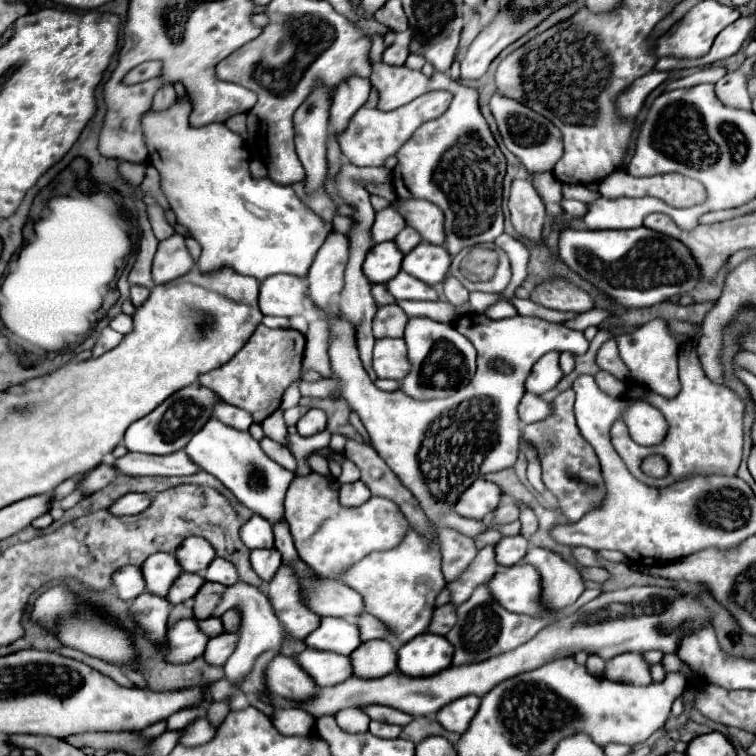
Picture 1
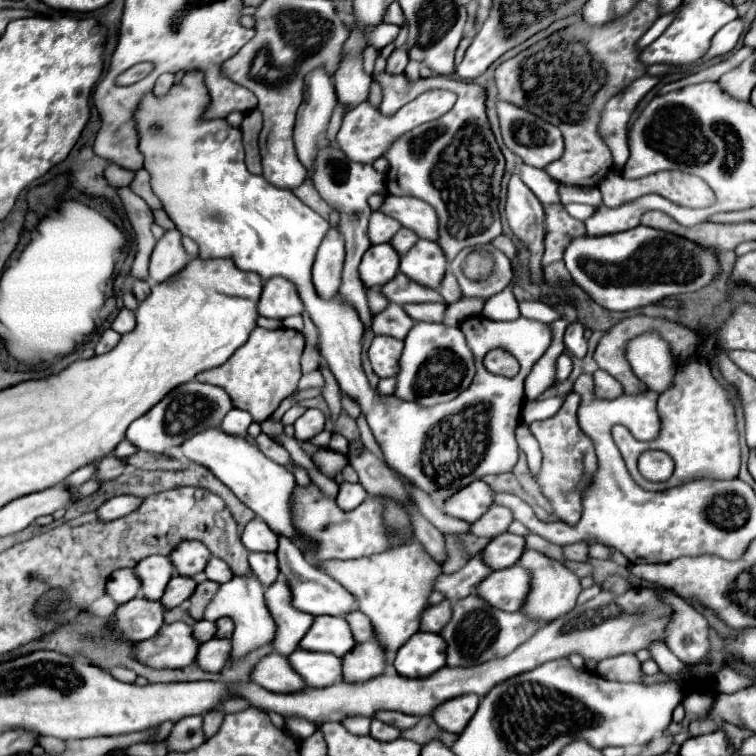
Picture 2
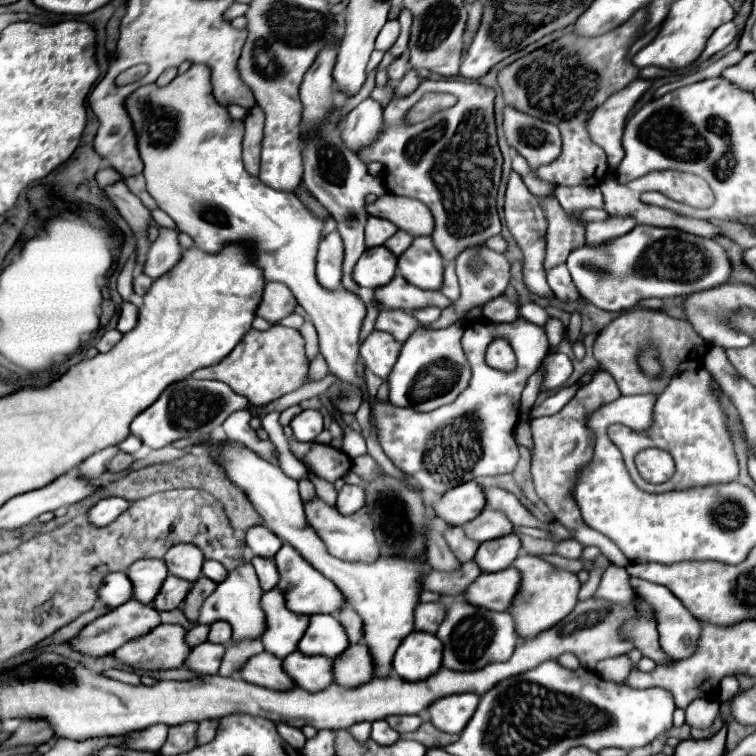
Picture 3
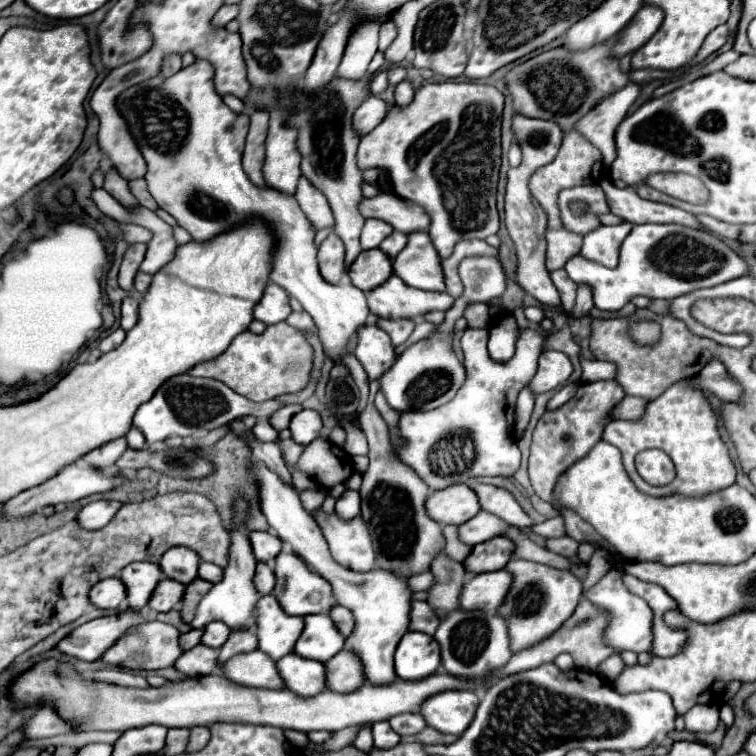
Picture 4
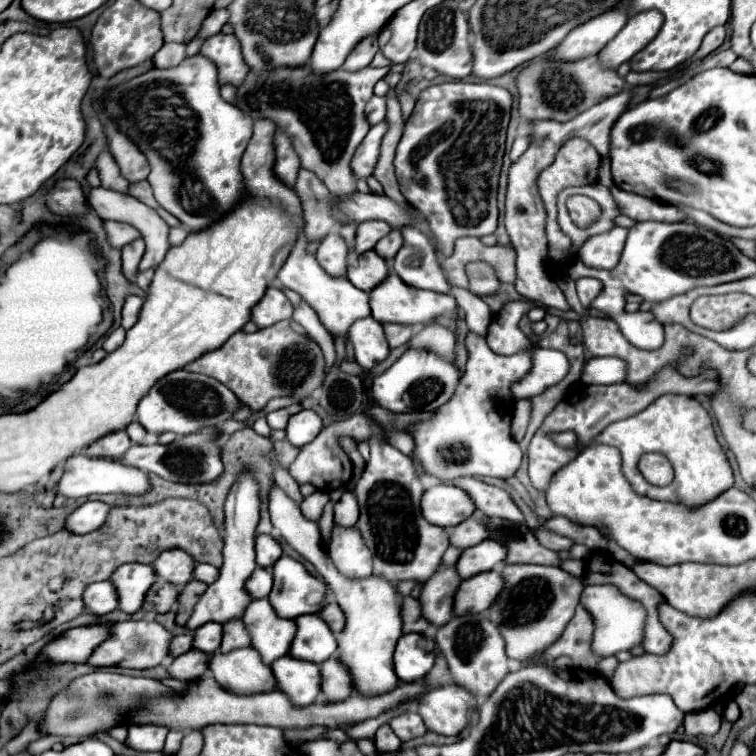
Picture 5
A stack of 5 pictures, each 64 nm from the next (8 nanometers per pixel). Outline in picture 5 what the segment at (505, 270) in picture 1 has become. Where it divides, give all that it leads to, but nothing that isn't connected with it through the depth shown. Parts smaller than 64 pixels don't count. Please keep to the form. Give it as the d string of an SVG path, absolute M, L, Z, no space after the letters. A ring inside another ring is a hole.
M472 262L466 266L468 278L470 278L470 292L482 296L482 294L492 294L498 290L500 282L494 274L494 268L484 264L484 262ZM430 324L430 326L422 328L420 332L416 332L412 336L412 340L408 342L408 348L422 348L428 352L438 352L440 356L444 356L452 364L456 362L454 334L448 328L438 326L438 324Z

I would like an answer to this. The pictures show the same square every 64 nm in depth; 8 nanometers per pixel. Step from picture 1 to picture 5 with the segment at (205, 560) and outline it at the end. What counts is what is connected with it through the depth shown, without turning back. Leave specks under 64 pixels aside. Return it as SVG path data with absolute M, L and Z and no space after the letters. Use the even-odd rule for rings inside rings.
M166 550L154 560L154 572L156 576L164 578L166 582L174 586L184 586L186 582L192 580L192 570L194 570L194 560L182 552L182 550Z

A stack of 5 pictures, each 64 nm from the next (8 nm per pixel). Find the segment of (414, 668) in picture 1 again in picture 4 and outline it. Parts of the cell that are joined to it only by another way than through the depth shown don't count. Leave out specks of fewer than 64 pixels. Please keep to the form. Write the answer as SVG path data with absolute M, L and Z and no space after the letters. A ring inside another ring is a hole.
M406 632L396 648L394 662L402 680L422 680L440 666L438 642L422 632Z

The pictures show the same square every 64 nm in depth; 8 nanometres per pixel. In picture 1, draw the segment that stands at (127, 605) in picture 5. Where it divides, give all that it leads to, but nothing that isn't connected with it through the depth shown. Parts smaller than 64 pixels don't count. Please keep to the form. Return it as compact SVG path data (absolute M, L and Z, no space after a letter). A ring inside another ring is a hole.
M158 552L144 560L142 576L146 580L146 592L154 592L156 596L166 596L172 582L180 576L182 568L172 554Z

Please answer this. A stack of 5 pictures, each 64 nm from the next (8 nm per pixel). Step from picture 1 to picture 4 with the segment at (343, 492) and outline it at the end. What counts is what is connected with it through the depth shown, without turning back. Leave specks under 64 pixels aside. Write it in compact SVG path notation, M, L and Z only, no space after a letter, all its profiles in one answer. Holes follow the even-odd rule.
M344 490L344 494L336 502L336 514L342 520L352 520L360 514L360 494L354 490Z

